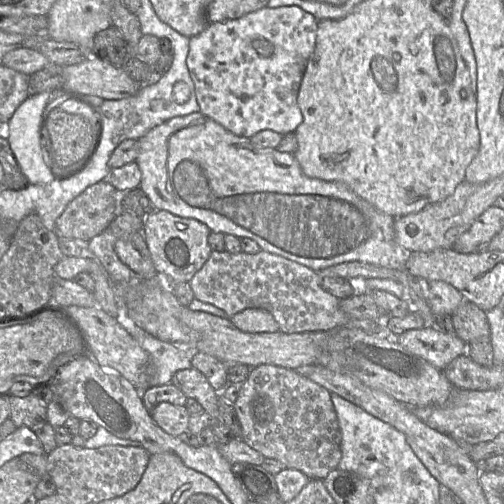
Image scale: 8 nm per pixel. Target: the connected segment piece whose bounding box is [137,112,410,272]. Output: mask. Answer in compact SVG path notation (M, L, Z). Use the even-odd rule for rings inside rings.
M201 112L185 116L174 117L150 130L139 139L139 155L137 163L140 167L142 179L140 187L158 210L166 210L176 216L193 218L206 224L211 231L232 234L238 238L251 238L258 243L261 250L276 254L302 264L314 271L321 271L327 267L351 261L366 262L389 269L405 270L410 251L401 247L395 239L395 218L388 215L351 191L339 182L325 181L306 176L293 153L280 152L276 148L261 148L255 146L250 138L238 136L224 128L213 119Z

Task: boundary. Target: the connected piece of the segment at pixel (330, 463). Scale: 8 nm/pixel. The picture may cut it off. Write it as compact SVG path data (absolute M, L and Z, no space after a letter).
M269 364L251 368L233 404L242 427L242 440L265 458L273 458L286 468L303 472L309 479L324 478L337 469L341 460L341 431L331 400L331 393L297 371Z

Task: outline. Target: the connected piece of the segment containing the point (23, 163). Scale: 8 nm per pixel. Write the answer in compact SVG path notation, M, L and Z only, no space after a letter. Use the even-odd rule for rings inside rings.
M51 91L29 95L9 120L10 136L8 141L19 163L21 171L30 184L44 185L55 179L43 156L41 146L40 126L42 122L42 113L49 102L51 102Z

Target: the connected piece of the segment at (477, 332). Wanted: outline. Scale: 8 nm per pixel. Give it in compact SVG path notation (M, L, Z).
M465 300L451 315L455 334L467 345L471 342L490 341L490 326L486 312Z

